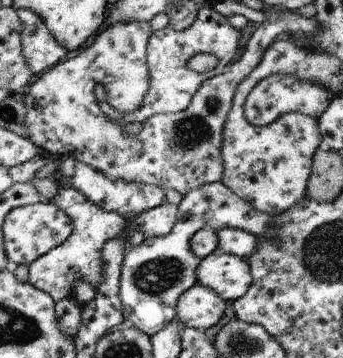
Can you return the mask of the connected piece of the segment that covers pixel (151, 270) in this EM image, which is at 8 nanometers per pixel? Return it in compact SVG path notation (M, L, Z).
M221 182L205 184L185 194L179 205L179 220L166 236L145 238L140 246L128 248L128 252L125 252L120 271L120 297L123 301L124 319L127 324L144 330L150 336L155 336L174 321L179 300L198 282L196 271L202 259L192 252L192 237L203 228L211 227L214 230L237 228L254 235L271 234L270 231L274 228L274 217L254 208Z

